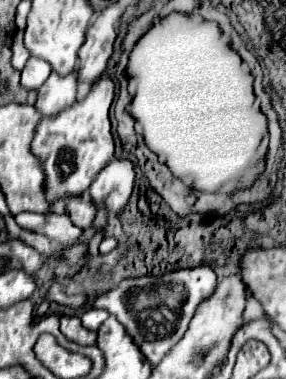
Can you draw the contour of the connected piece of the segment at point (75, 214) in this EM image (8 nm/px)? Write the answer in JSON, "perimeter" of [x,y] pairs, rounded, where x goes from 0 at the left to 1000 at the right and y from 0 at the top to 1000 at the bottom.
{"perimeter":[[[301,509],[238,520],[231,567],[252,578],[259,594],[273,594],[287,604],[315,604],[322,588],[329,588],[336,562],[343,562],[343,541],[329,541]]]}

